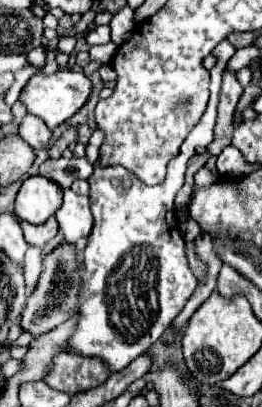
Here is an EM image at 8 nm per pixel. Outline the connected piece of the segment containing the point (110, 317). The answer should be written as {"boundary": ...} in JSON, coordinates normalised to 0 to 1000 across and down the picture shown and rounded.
{"boundary":[[[847,98],[817,123],[809,138],[824,143],[824,162],[802,172],[802,251],[763,290],[756,310],[702,344],[687,359],[687,378],[641,398],[634,442],[603,457],[557,457],[519,437],[519,428],[489,423],[466,408],[405,408],[374,413],[359,403],[359,428],[336,437],[344,447],[344,511],[359,526],[359,560],[321,609],[321,668],[313,668],[313,713],[298,727],[305,781],[290,811],[260,830],[260,860],[290,875],[382,880],[405,904],[435,914],[473,909],[511,880],[573,860],[573,850],[626,821],[649,791],[679,776],[702,757],[710,737],[733,727],[748,708],[748,683],[725,668],[718,634],[710,634],[710,600],[679,570],[679,536],[664,516],[664,486],[702,452],[710,398],[748,378],[752,361],[790,361],[813,344],[817,305],[824,305],[824,260],[840,246],[840,211],[847,211],[847,177],[863,152],[893,138],[901,118]]]}

